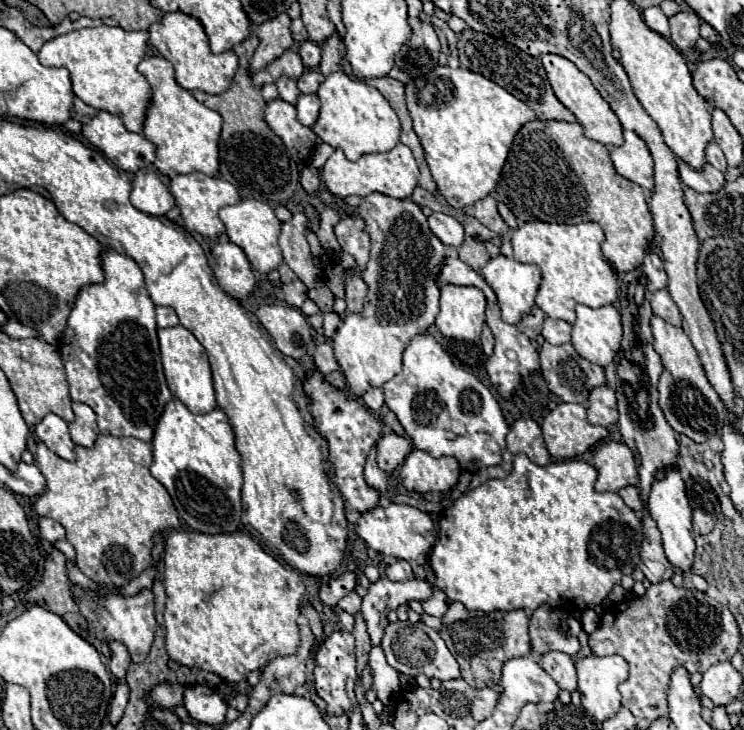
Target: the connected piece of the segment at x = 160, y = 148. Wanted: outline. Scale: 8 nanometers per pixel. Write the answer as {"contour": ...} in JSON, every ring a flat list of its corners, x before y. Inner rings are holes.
{"contour":[[160,55,144,57,138,65,138,71,148,79,152,89,142,133,150,143,156,145,156,169,168,177,194,171,218,175,218,137,222,129,222,117,216,111,200,105,190,91,176,83,174,65,168,59]]}

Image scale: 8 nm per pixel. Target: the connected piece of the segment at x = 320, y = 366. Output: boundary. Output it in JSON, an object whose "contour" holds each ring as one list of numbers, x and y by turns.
{"contour":[[320,343,314,351,314,363,316,363,316,369,322,373,322,375,328,375,332,371,338,369,338,363,334,359,334,351,328,343]]}

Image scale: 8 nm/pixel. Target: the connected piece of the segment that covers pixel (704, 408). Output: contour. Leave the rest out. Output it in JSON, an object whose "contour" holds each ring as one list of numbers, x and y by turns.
{"contour":[[652,317,652,335,656,353,664,363,664,371,658,381,658,393,660,393,660,409,666,415,670,427,676,433,688,435,696,443,704,443,710,437,720,435,728,411,722,399,716,395,714,387,708,383,700,357,688,335,682,331,682,327,674,327,660,317]]}

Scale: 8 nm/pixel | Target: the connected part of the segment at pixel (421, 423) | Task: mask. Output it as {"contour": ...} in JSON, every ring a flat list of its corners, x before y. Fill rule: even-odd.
{"contour":[[420,333,414,335,404,349,404,365,398,375,394,375,388,383,384,383,384,401,390,407,390,411,398,417,400,425,404,427,406,435,412,439,416,449,422,449,430,453,432,457,452,455,460,461,462,469,476,471,480,465,498,465,502,461,502,451,506,447,506,433,508,423,502,415,502,409,492,395,492,391,472,373,466,373,464,369,456,367,450,359,450,355,442,349,442,345,436,341,434,335]]}

